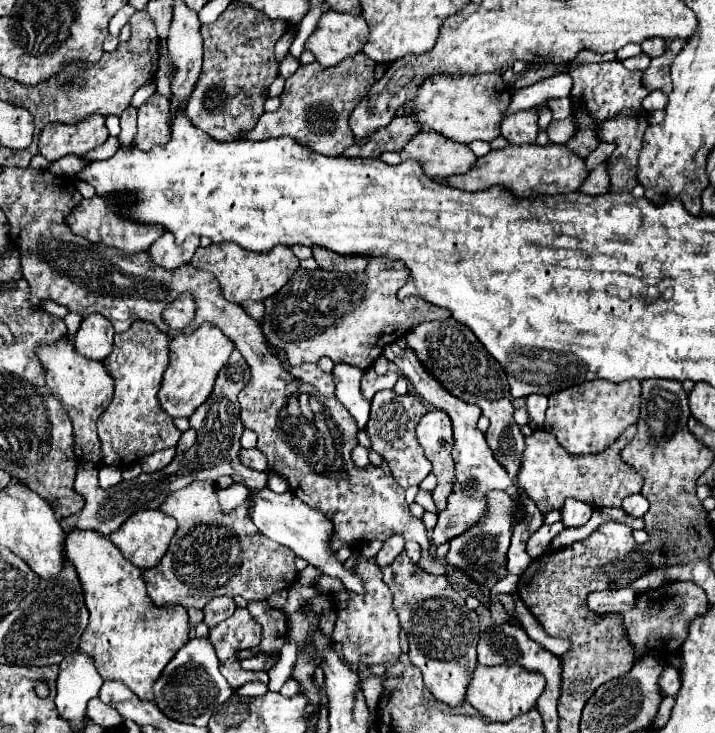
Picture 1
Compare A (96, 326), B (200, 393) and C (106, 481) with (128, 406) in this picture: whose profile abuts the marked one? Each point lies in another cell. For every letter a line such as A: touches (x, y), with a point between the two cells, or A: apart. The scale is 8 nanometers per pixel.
A: touches (112, 347)
B: touches (161, 381)
C: touches (112, 465)

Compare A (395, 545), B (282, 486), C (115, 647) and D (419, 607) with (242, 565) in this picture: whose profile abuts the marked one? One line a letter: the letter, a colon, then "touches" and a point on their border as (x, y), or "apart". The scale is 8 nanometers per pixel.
A: apart
B: apart
C: touches (152, 599)
D: apart

